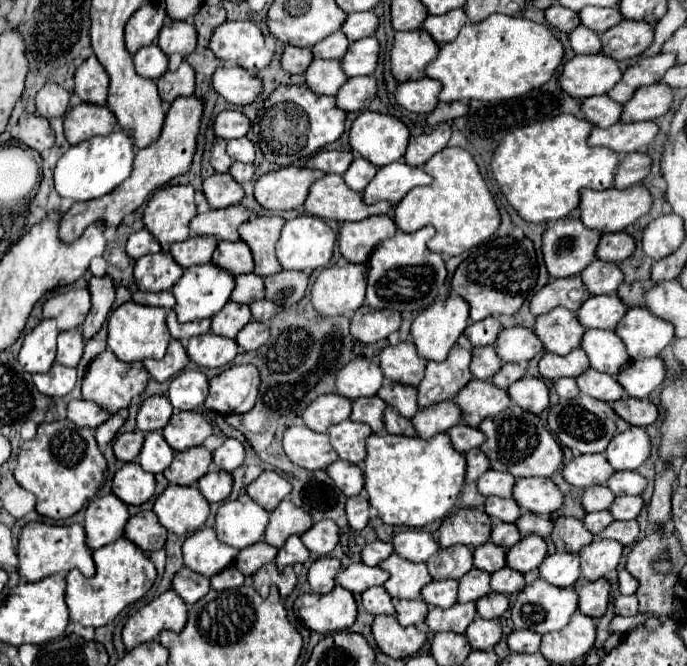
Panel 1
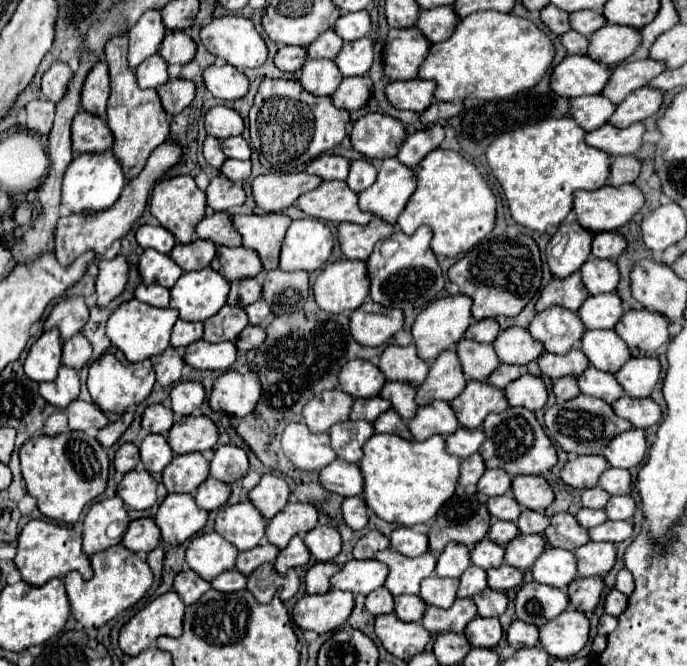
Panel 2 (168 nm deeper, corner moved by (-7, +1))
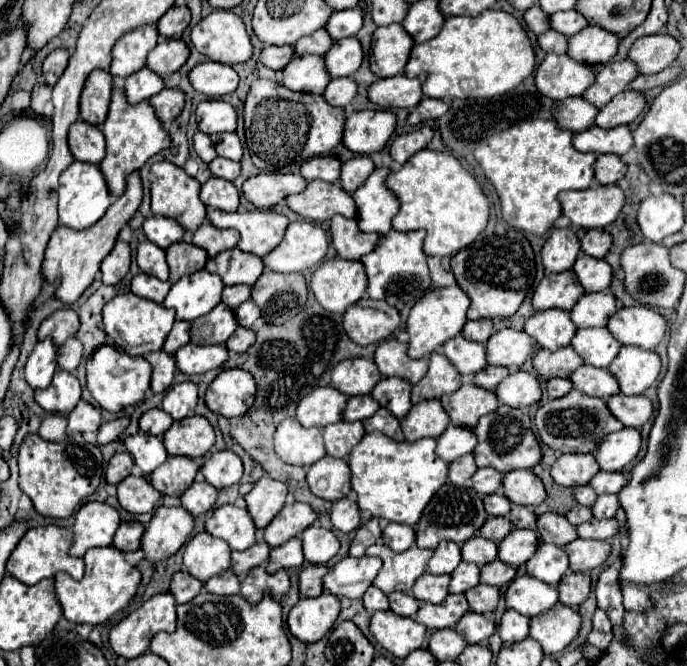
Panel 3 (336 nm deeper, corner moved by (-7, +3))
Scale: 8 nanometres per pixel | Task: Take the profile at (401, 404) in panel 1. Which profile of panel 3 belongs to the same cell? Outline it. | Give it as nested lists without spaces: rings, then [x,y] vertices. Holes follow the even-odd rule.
[[[384,377],[376,389],[372,391],[372,397],[386,409],[392,411],[394,417],[404,419],[412,407],[410,403],[410,391],[412,385],[408,385],[400,377]]]

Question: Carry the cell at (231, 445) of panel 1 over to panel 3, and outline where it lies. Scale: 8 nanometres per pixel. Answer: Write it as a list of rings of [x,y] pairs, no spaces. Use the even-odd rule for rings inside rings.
[[[228,449],[216,451],[204,463],[202,475],[216,489],[224,489],[242,479],[242,459],[234,451],[228,451]]]

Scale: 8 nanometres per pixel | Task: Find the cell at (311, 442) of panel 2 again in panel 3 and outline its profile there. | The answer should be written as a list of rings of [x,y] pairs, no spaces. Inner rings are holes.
[[[286,419],[274,433],[274,449],[284,463],[310,467],[326,455],[322,431],[318,427],[302,427],[296,419]]]

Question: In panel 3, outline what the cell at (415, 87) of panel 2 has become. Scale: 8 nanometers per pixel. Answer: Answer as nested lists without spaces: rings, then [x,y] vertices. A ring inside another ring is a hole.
[[[394,75],[388,79],[378,79],[370,89],[370,101],[380,107],[404,107],[414,109],[422,95],[422,83],[426,81],[426,75],[418,75],[414,79],[406,75]]]

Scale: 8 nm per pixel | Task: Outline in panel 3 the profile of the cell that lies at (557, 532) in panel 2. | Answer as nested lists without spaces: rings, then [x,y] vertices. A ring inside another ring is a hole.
[[[544,513],[538,517],[538,533],[544,543],[554,543],[558,547],[568,545],[578,537],[576,527],[558,513]]]

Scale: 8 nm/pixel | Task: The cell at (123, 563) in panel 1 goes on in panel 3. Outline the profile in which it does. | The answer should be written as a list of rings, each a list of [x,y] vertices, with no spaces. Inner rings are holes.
[[[114,545],[88,549],[88,553],[84,555],[84,563],[86,563],[86,573],[80,581],[74,581],[68,573],[56,573],[56,577],[54,577],[56,595],[62,605],[64,617],[68,621],[100,625],[110,615],[114,615],[116,611],[124,609],[130,603],[130,599],[136,595],[136,591],[140,587],[142,575],[134,565],[130,565],[124,559],[124,553],[120,549],[116,549]]]

